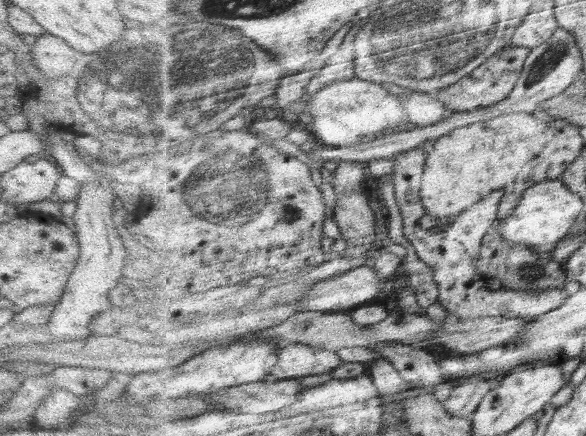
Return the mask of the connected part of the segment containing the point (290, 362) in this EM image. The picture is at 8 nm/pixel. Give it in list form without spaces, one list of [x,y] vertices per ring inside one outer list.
[[[306,343],[289,344],[280,350],[279,363],[267,376],[267,382],[299,379],[307,375],[331,374],[343,364],[341,355],[335,350],[315,347]]]

